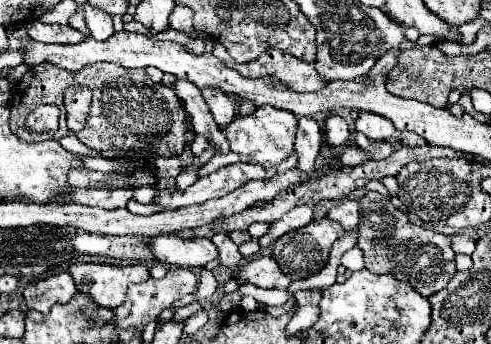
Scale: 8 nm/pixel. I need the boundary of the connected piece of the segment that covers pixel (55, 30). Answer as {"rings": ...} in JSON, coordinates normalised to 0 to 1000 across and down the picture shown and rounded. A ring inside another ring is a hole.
{"rings":[[[79,58],[59,70],[59,105],[92,128],[161,128],[177,110],[177,99],[145,81],[141,70],[92,70]]]}

